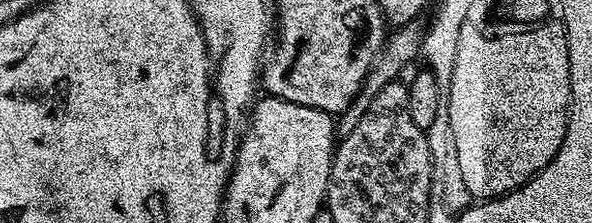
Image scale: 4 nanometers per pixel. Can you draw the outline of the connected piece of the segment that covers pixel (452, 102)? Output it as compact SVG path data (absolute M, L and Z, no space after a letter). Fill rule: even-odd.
M470 20L463 24L463 28L459 28L459 44L455 48L453 53L453 71L449 77L447 83L447 111L450 116L451 126L454 129L454 144L453 152L455 155L455 163L457 162L457 170L461 173L461 182L463 185L464 193L472 195L474 199L490 198L490 200L496 200L509 193L510 190L518 190L525 182L530 182L535 175L543 168L547 168L547 164L551 164L551 160L559 152L559 148L563 144L565 139L565 133L567 132L567 124L569 123L569 108L571 105L571 99L569 96L569 53L567 52L567 34L565 32L565 24L560 20L546 20L544 22L535 22L532 24L522 25L520 28L509 28L513 30L484 30L481 26L476 26L476 21Z

